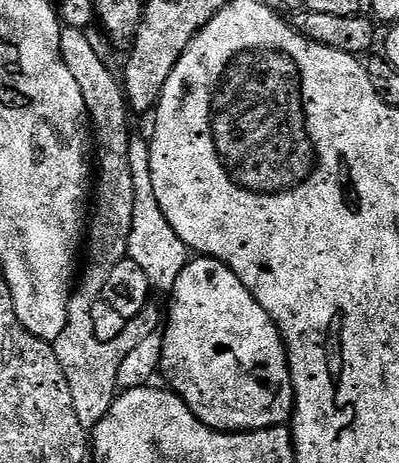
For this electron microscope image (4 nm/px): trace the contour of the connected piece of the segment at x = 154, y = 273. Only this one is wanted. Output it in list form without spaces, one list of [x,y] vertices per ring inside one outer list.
[[[138,131],[131,132],[128,163],[132,171],[134,206],[132,207],[132,231],[128,235],[126,256],[147,273],[151,286],[163,285],[163,290],[169,291],[173,289],[178,273],[184,271],[188,250],[180,235],[172,231],[172,223],[168,223],[164,211],[160,211],[160,203],[156,203],[156,191],[152,191],[150,138],[145,132],[143,134]]]

